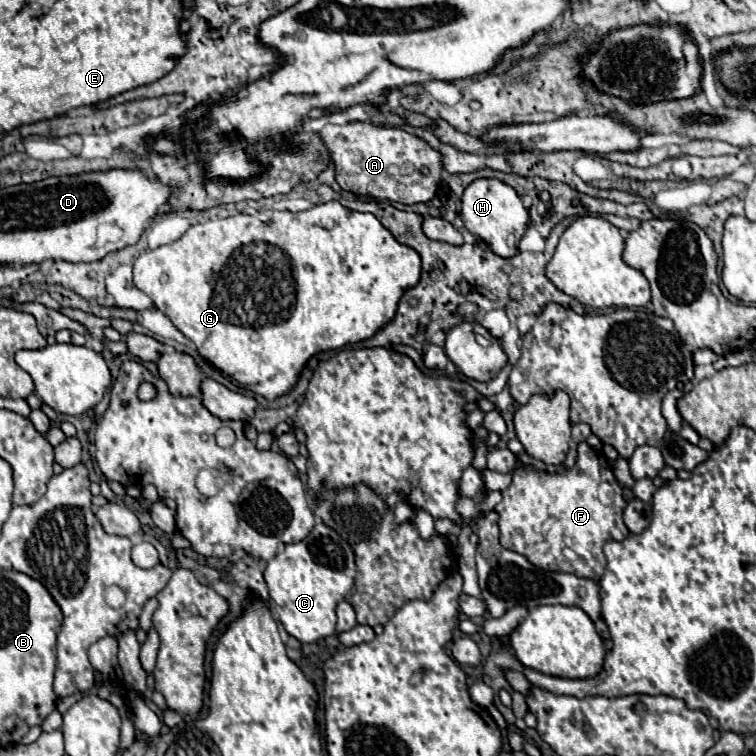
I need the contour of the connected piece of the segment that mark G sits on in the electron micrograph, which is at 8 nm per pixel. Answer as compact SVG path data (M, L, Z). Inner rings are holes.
M326 202L312 206L304 212L276 212L276 210L262 210L256 216L248 214L234 214L222 220L206 220L200 224L190 226L176 242L160 246L156 250L146 250L134 260L134 284L140 288L146 296L152 298L154 306L164 312L170 322L186 336L190 338L200 356L204 356L210 364L214 364L220 372L232 376L238 380L240 386L250 389L254 394L260 394L266 400L272 400L288 393L294 388L298 374L302 366L320 350L338 350L346 344L366 340L380 328L380 324L388 324L392 316L396 314L396 304L402 298L406 288L416 286L416 280L420 280L420 256L412 252L412 248L402 246L394 240L394 236L376 220L372 214L362 214L344 208L340 202Z

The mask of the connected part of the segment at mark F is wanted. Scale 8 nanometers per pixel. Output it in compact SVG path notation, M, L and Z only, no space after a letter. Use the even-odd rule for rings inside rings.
M586 442L578 446L574 468L566 470L564 474L520 468L514 472L512 484L502 492L502 496L502 502L496 506L496 512L500 514L500 544L506 550L526 556L542 570L568 572L598 582L606 568L602 546L608 540L620 542L630 534L622 520L622 512L626 508L622 486L612 478L610 464L602 452L590 448ZM602 480L608 480L614 488L614 502L610 506L600 504L596 496ZM548 518L556 518L560 522L560 530L556 534L546 528Z

